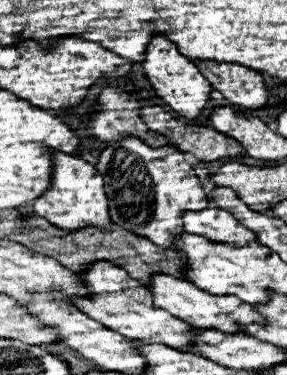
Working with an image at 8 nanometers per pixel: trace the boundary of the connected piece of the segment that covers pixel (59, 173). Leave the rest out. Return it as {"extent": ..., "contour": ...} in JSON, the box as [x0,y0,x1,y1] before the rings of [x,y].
{"extent":[33,154,111,232],"contour":[[[55,154],[53,156],[53,168],[55,170],[53,170],[51,188],[33,202],[35,214],[45,218],[47,222],[51,222],[53,226],[57,226],[61,230],[69,230],[69,232],[89,228],[89,226],[111,228],[107,194],[103,190],[101,174],[95,170],[95,166],[91,166],[89,162],[85,162],[79,156]]]}

